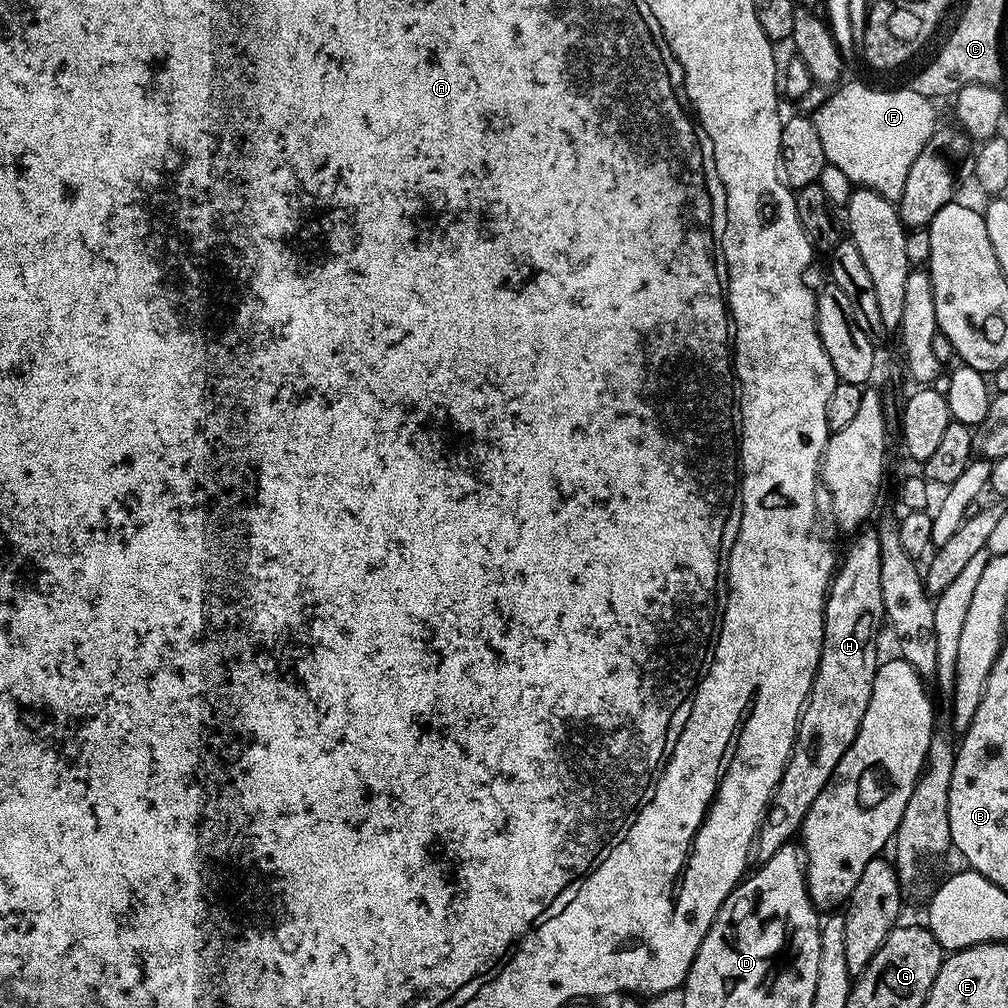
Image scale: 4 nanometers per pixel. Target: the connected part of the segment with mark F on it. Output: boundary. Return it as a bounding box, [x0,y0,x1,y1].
[811,82,938,201]

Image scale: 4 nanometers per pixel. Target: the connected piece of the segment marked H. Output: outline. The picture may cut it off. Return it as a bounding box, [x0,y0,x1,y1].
[754,526,886,861]

